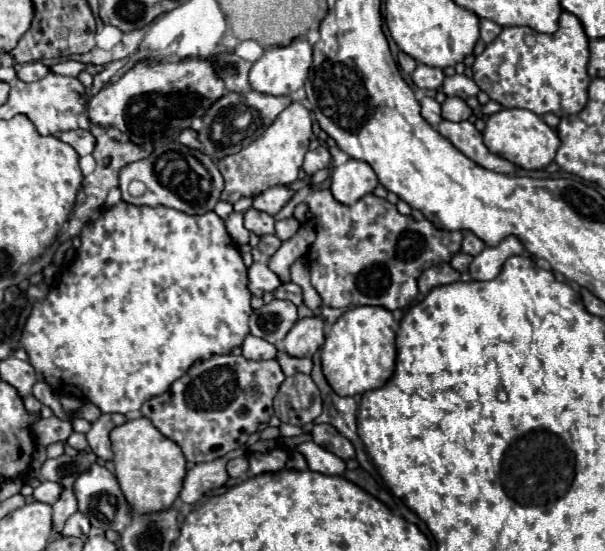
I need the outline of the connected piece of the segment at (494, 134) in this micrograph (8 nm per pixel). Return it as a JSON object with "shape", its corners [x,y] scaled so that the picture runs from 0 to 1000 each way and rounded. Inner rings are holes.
{"shape":[[[826,198],[823,205],[810,209],[800,234],[800,263],[813,274],[830,281],[833,289],[846,292],[866,307],[899,307],[916,292],[916,281],[926,267],[922,241],[906,230],[896,212],[873,198]]]}

